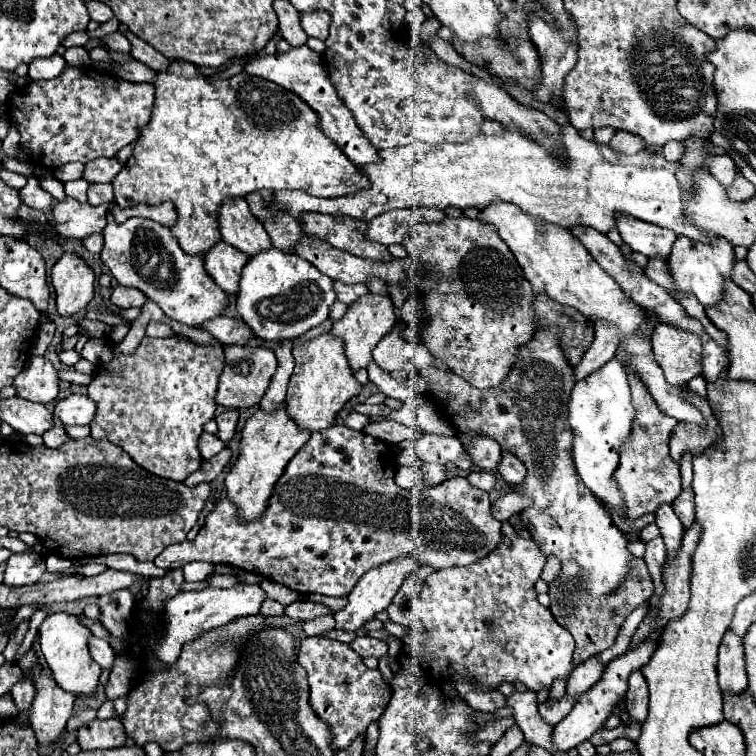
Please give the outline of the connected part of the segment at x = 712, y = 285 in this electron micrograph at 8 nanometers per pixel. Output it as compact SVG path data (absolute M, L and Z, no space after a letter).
M677 237L669 255L669 269L677 289L693 293L699 299L699 303L707 307L721 301L723 281L731 277L733 261L735 261L733 245L723 241L723 237L717 237L713 243L701 243L701 241L691 241L687 237Z

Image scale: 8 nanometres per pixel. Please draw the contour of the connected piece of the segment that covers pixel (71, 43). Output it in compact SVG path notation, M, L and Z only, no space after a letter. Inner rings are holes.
M79 31L75 33L71 33L68 35L61 43L66 48L74 47L74 46L84 46L88 40L89 36L87 31Z

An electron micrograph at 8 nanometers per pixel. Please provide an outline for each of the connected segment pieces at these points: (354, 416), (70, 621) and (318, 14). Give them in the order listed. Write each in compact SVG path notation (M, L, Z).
M349 413L343 419L343 425L347 425L349 429L355 429L355 431L363 431L367 423L369 423L369 417L367 415L359 415L359 413Z
M53 613L45 617L45 621L39 627L39 643L43 657L53 673L55 683L67 691L73 693L77 699L89 699L95 695L97 685L99 685L99 675L101 667L91 659L89 649L87 649L87 637L91 633L87 627L83 627L77 619L77 615L67 615L67 613Z
M309 11L309 13L299 13L301 19L301 27L309 37L317 37L317 39L327 39L329 33L329 23L331 17L327 11Z

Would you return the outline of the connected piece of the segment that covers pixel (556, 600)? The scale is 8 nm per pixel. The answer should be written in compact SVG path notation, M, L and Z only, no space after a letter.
M631 557L629 565L631 565L631 573L627 575L627 579L615 589L615 593L609 593L605 597L591 597L589 595L587 579L581 573L581 567L577 565L575 559L563 561L559 577L553 583L549 583L549 591L547 591L551 597L549 609L555 617L555 621L573 635L575 645L577 645L575 653L573 653L575 667L583 659L609 649L615 643L615 637L617 637L623 621L631 615L631 611L635 607L639 607L641 603L645 603L653 595L653 581L651 581L645 561L639 557Z

